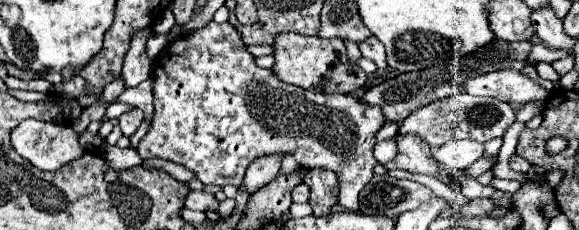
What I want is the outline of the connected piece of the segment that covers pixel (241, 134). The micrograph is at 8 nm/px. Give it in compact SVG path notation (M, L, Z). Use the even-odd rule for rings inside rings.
M214 20L192 34L182 34L168 42L166 50L162 50L152 62L152 78L156 114L148 134L136 146L144 160L172 160L194 170L198 180L204 184L240 186L254 158L266 154L292 156L298 166L306 170L328 168L336 172L340 182L340 206L354 212L360 208L358 196L372 180L374 166L378 164L372 148L376 144L378 130L386 122L380 106L366 104L352 94L320 94L282 82L272 70L256 66L256 56L248 52L248 46L242 42L242 34L230 22L218 24Z

